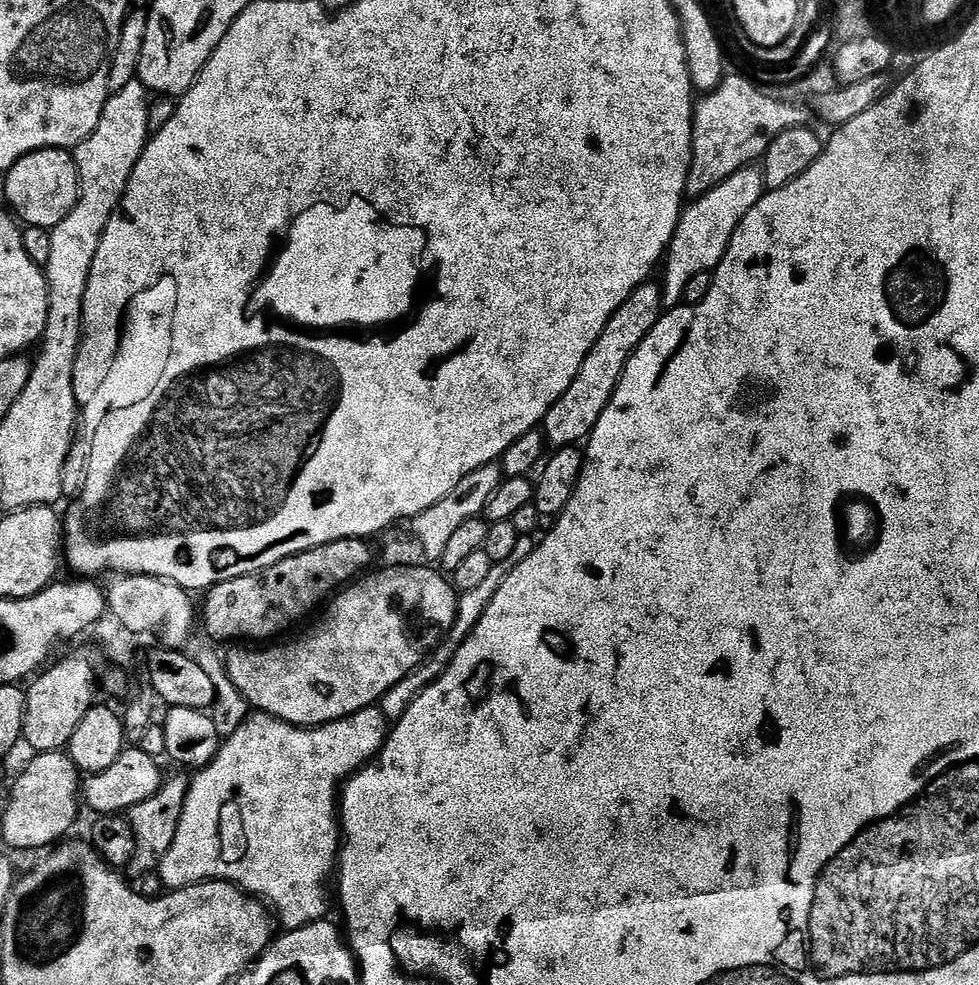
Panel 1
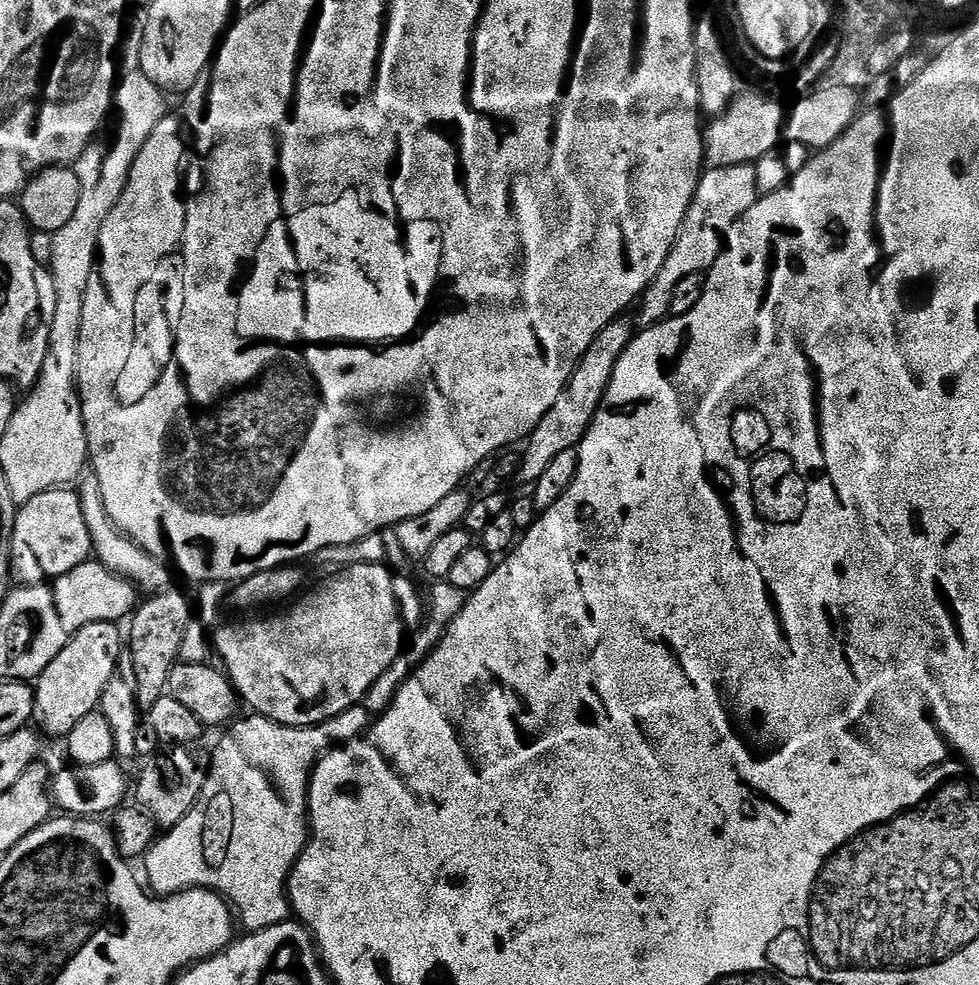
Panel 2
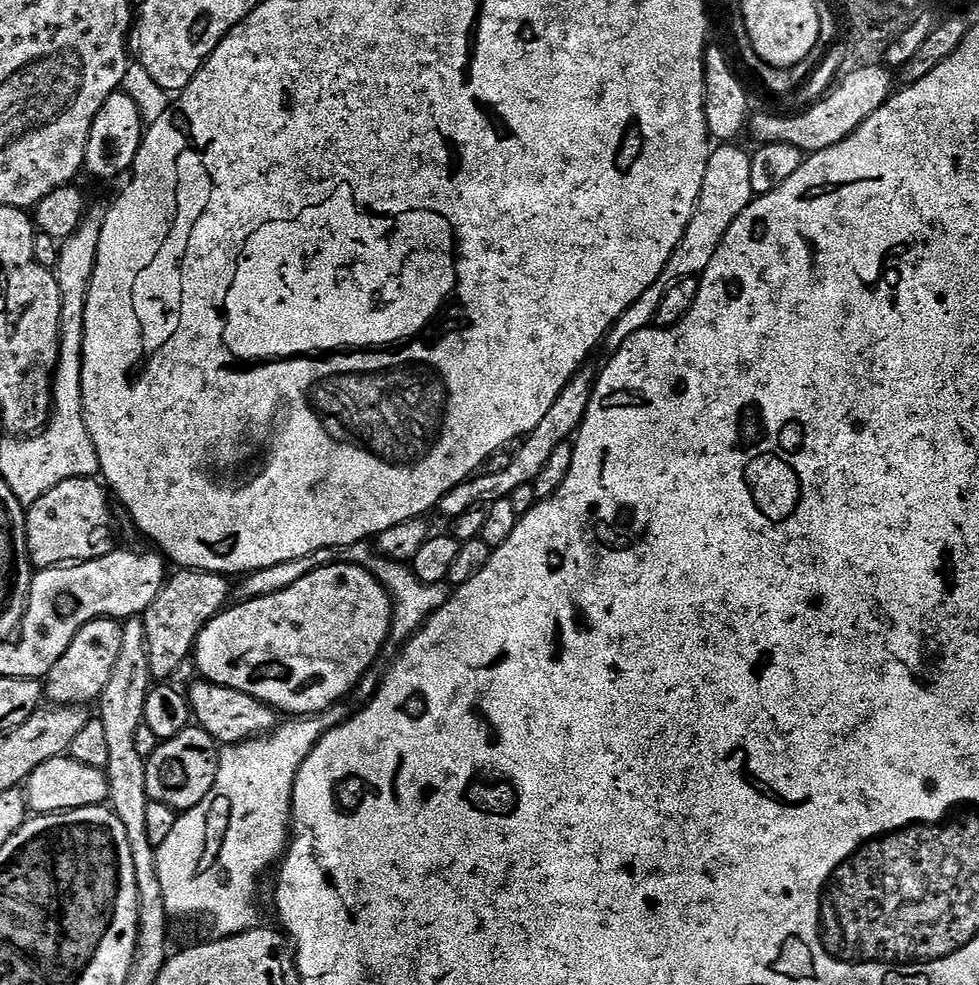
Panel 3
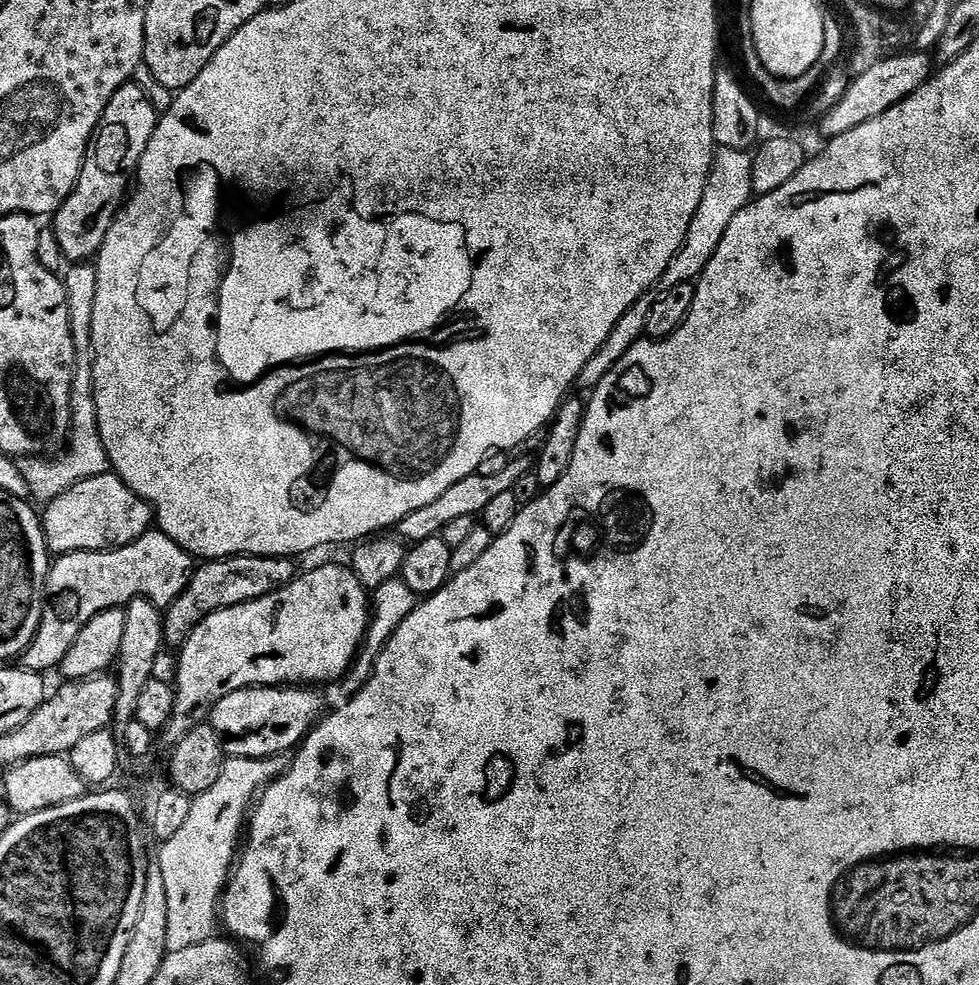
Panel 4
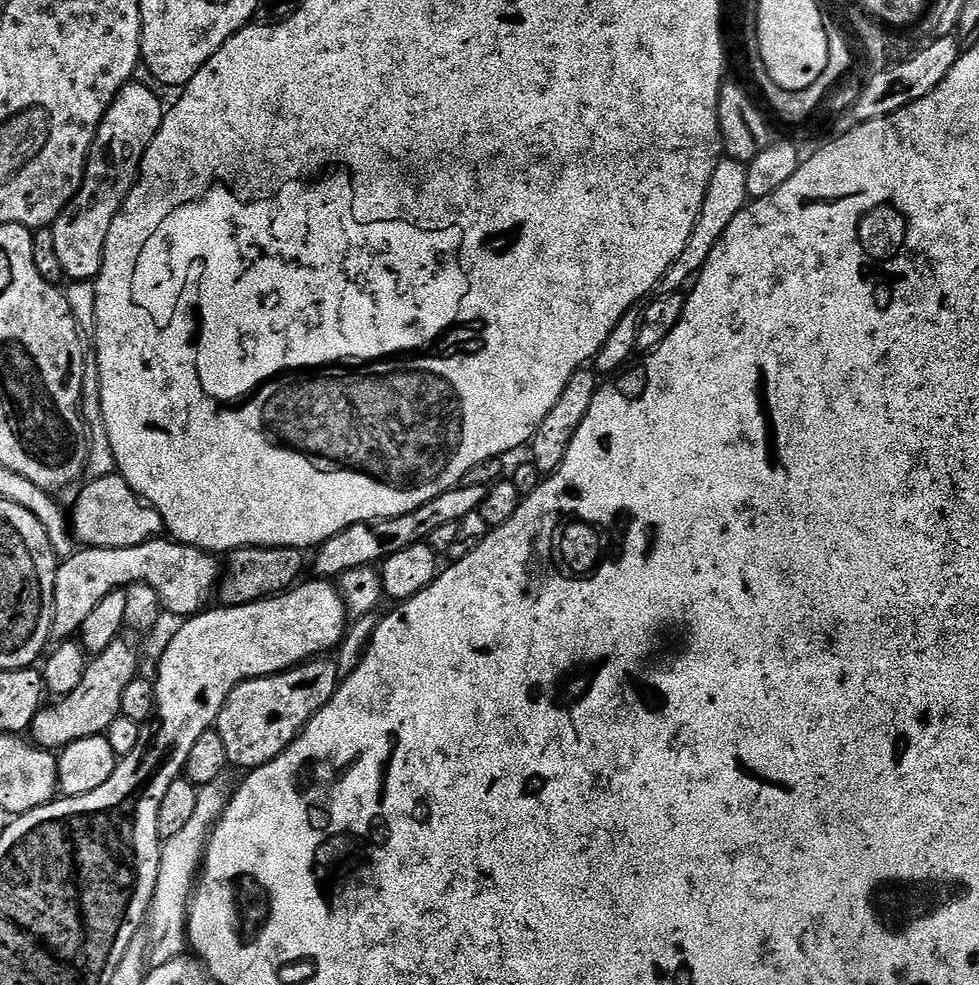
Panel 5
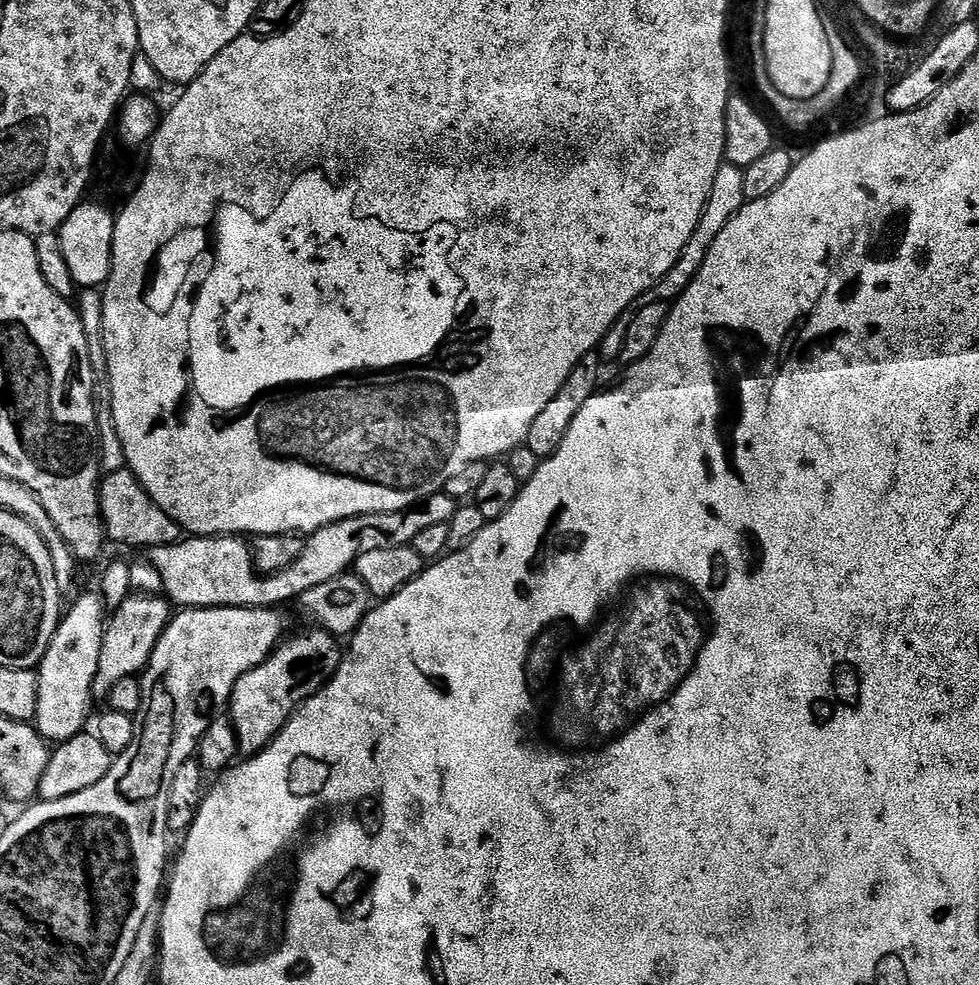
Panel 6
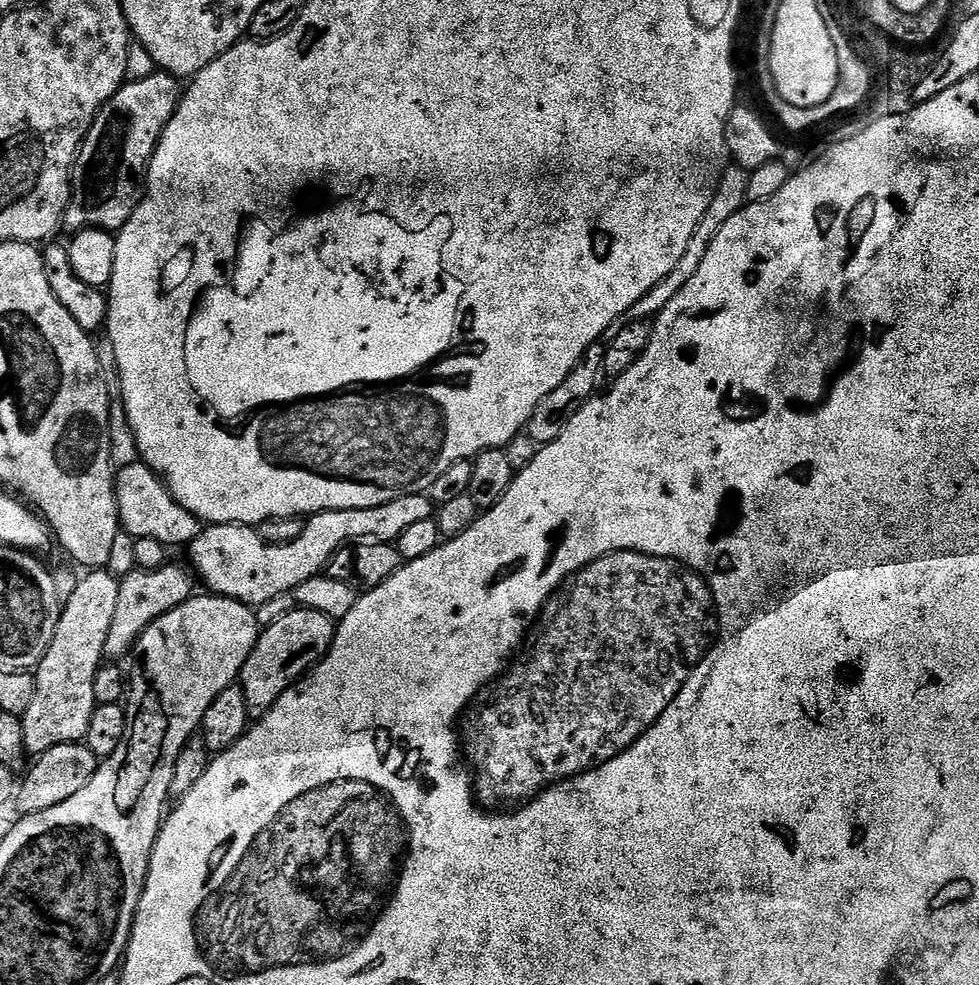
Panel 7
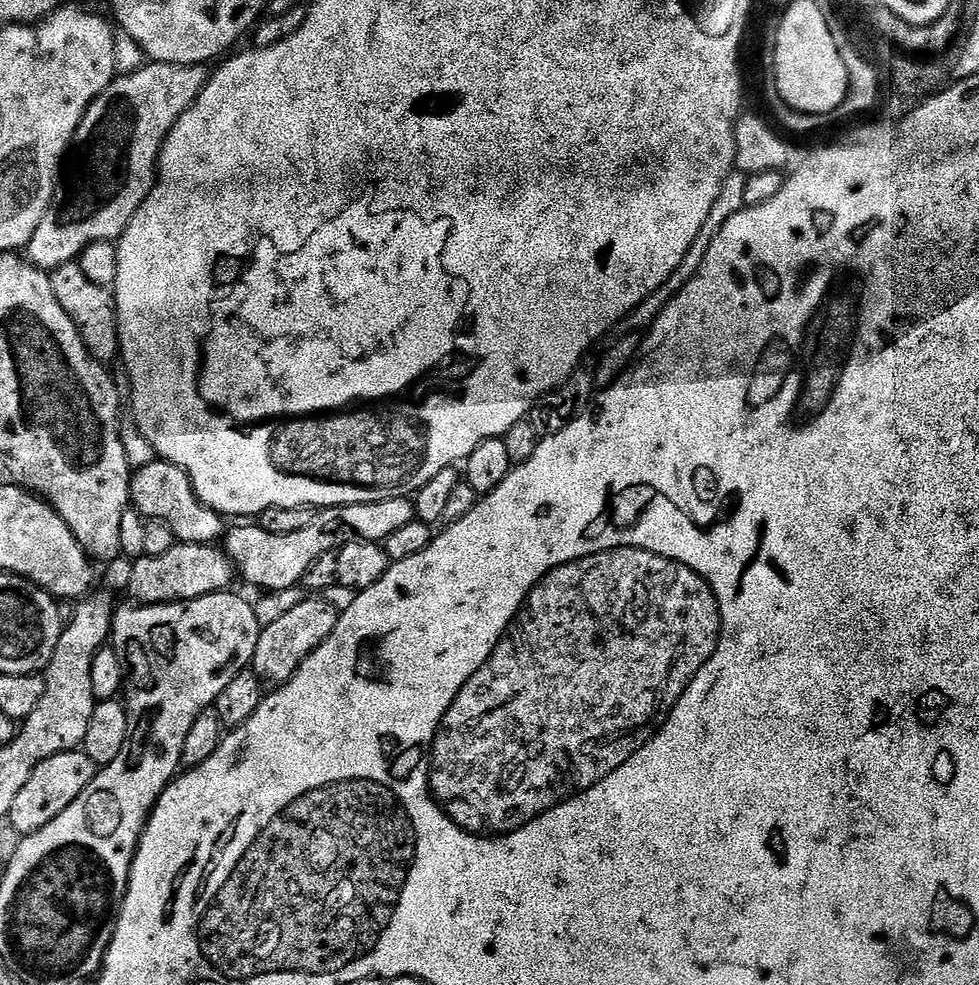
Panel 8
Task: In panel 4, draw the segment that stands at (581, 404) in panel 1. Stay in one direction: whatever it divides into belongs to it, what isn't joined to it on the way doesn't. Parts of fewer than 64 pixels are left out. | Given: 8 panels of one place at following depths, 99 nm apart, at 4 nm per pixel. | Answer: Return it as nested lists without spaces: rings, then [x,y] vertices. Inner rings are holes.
[[[512,458],[509,459],[506,470],[500,471],[499,474],[475,472],[472,476],[462,478],[462,482],[454,482],[454,486],[450,486],[450,490],[443,492],[439,498],[434,498],[434,502],[430,502],[430,506],[422,506],[422,510],[414,510],[410,514],[406,514],[406,518],[402,518],[395,524],[395,535],[408,546],[426,542],[426,538],[431,536],[439,536],[449,522],[455,522],[456,519],[467,516],[479,517],[495,496],[510,492],[514,482],[518,482],[518,478],[529,475],[529,472],[529,461],[527,464],[524,460]]]

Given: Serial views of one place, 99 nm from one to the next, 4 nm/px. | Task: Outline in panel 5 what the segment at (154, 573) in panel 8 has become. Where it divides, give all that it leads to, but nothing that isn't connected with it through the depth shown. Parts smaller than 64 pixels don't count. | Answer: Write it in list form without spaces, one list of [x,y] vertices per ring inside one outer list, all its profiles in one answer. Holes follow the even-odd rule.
[[[124,638],[115,640],[105,652],[95,653],[87,661],[82,682],[78,682],[78,686],[74,686],[74,690],[70,690],[70,694],[61,696],[52,702],[56,704],[50,705],[51,703],[49,703],[47,706],[41,707],[40,713],[34,718],[30,729],[30,739],[36,747],[63,750],[66,746],[70,746],[70,742],[78,742],[78,738],[103,736],[107,733],[110,722],[114,722],[122,715],[122,694],[126,694],[126,686],[130,686],[130,682],[137,679],[139,673],[136,671],[140,668],[140,656],[136,653],[135,646],[127,644],[126,640]]]

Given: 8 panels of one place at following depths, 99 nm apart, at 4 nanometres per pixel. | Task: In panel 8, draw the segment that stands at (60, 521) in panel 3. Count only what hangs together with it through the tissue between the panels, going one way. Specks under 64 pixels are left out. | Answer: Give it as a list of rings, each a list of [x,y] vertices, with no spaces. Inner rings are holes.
[[[155,459],[150,466],[142,466],[132,472],[132,485],[128,490],[131,507],[135,508],[145,521],[157,520],[176,535],[181,544],[216,544],[226,535],[226,520],[215,512],[194,490],[186,470],[162,459]]]

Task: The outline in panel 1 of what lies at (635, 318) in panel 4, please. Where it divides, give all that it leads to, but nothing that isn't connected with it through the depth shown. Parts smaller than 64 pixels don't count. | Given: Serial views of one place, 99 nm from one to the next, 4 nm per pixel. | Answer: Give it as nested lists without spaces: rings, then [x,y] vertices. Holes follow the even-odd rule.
[[[759,167],[739,168],[734,174],[730,174],[730,178],[726,178],[706,194],[695,197],[681,211],[676,233],[668,243],[666,259],[662,264],[665,309],[678,308],[684,303],[686,285],[690,278],[694,278],[694,274],[712,272],[720,265],[730,246],[730,238],[734,238],[734,230],[738,230],[742,218],[746,218],[746,214],[750,214],[750,210],[758,206],[765,191],[764,173]]]

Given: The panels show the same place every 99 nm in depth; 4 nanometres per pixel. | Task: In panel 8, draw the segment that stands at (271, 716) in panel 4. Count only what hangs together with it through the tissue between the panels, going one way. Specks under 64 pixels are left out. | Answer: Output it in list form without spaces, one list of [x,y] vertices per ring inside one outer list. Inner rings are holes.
[[[305,598],[294,610],[289,610],[283,618],[277,618],[270,626],[260,629],[258,646],[254,650],[254,658],[250,665],[253,672],[258,674],[261,685],[279,686],[292,677],[298,666],[314,649],[330,634],[334,634],[334,626],[338,626],[340,612],[326,598],[312,600]]]

